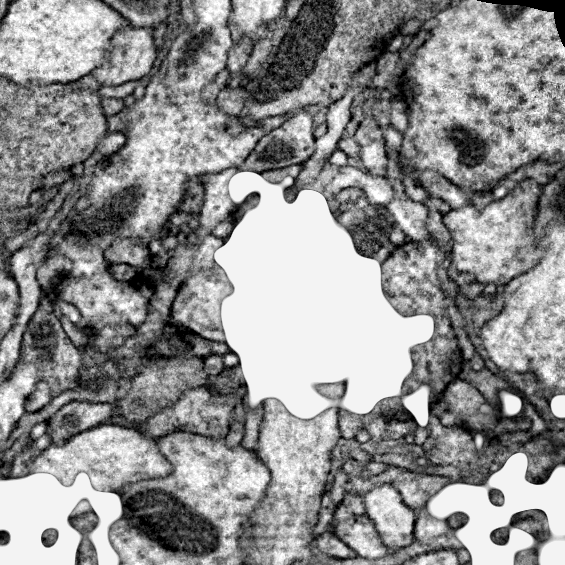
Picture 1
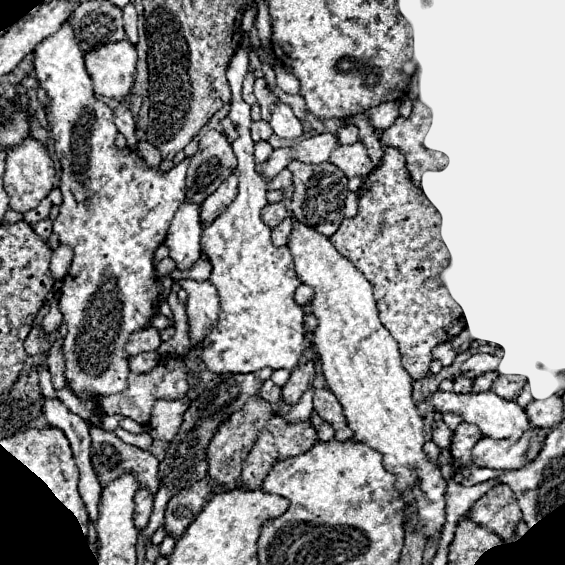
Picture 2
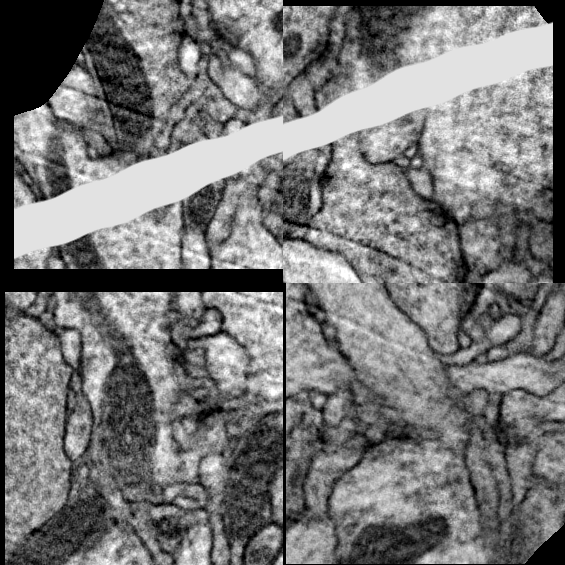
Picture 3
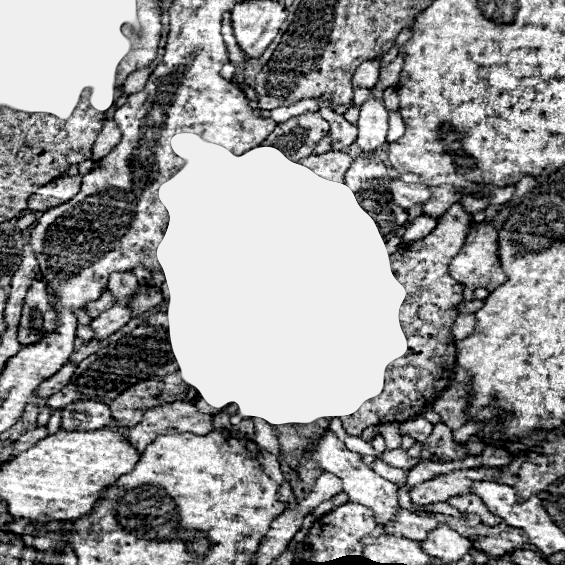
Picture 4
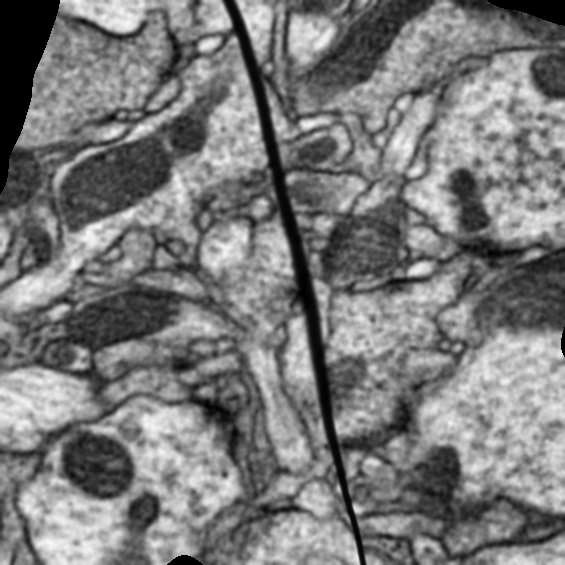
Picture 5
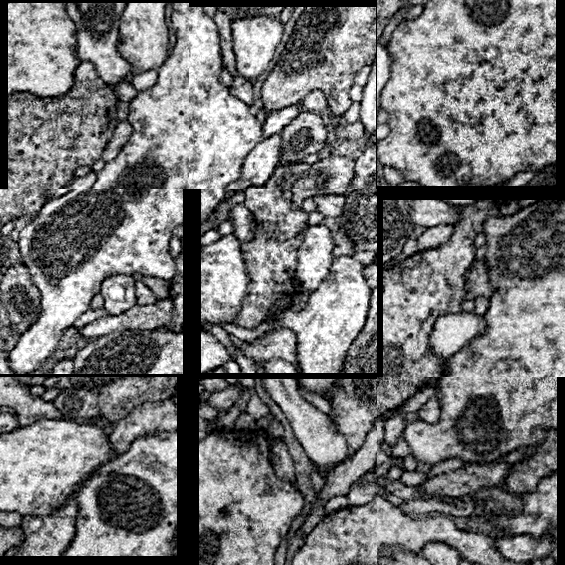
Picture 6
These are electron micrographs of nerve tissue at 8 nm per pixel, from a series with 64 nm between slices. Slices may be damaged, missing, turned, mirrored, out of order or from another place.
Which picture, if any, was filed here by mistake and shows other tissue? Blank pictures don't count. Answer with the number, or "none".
none

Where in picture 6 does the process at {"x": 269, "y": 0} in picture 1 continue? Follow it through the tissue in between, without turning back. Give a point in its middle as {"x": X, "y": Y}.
{"x": 255, "y": 39}

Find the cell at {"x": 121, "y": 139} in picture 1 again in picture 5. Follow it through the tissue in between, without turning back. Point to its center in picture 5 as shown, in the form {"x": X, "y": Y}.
{"x": 161, "y": 99}

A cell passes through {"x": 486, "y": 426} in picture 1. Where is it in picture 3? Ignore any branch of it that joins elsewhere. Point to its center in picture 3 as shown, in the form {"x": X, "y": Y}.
{"x": 481, "y": 242}

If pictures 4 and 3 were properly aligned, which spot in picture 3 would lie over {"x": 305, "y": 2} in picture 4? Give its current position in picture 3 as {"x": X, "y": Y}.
{"x": 93, "y": 50}

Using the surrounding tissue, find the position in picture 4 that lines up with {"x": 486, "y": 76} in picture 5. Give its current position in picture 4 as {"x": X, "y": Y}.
{"x": 433, "y": 25}

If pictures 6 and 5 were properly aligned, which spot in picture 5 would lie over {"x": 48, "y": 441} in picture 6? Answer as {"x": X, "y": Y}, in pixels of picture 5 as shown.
{"x": 32, "y": 385}

